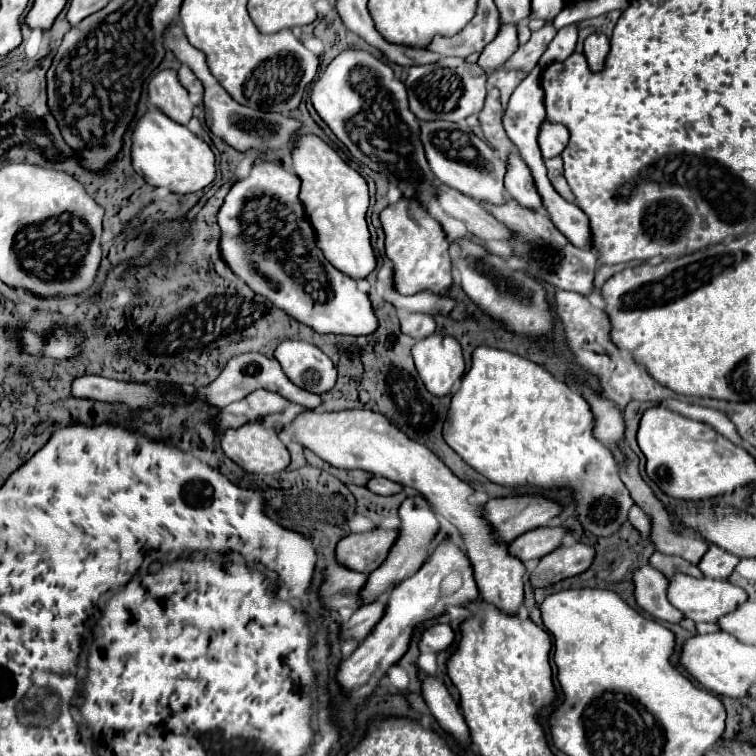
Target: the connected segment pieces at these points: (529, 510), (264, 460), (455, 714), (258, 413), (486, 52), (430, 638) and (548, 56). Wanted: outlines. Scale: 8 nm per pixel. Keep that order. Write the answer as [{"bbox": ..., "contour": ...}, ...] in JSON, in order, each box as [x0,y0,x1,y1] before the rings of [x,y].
[{"bbox":[485,495,563,543],"contour":[[[541,495],[497,497],[485,503],[485,515],[499,541],[511,543],[515,537],[535,527],[545,527],[557,517],[563,507]]]},{"bbox":[221,423,289,475],"contour":[[[247,423],[239,429],[229,429],[223,437],[221,437],[221,449],[225,451],[225,455],[235,461],[243,471],[253,473],[253,475],[271,475],[271,473],[279,473],[283,469],[287,469],[289,465],[289,451],[287,447],[281,443],[277,431],[265,429],[263,423]]]},{"bbox":[419,669,469,743],"contour":[[[419,669],[419,681],[421,681],[423,697],[425,697],[431,713],[439,721],[439,725],[445,731],[449,731],[457,739],[457,743],[469,743],[469,729],[465,725],[465,719],[463,719],[457,703],[447,693],[447,687],[437,677],[433,677],[431,673],[427,673],[423,669]]]},{"bbox":[245,389,289,417],"contour":[[[257,389],[249,393],[245,401],[249,405],[249,415],[253,417],[269,417],[273,413],[281,413],[289,405],[289,401],[285,401],[281,395],[265,389]]]},{"bbox":[477,25,519,75],"contour":[[[503,25],[501,31],[497,33],[497,37],[483,49],[477,63],[483,67],[483,71],[487,75],[491,75],[507,63],[507,59],[517,51],[517,47],[519,47],[517,27],[515,25]]]},{"bbox":[419,623,455,653],"contour":[[[435,623],[431,627],[427,627],[423,633],[421,633],[421,639],[419,639],[419,651],[421,653],[427,653],[427,651],[433,651],[433,653],[439,653],[443,649],[447,649],[455,639],[455,633],[449,625],[443,625],[443,623]]]},{"bbox":[539,23,578,67],"contour":[[[577,23],[560,29],[554,39],[549,44],[549,49],[543,53],[543,57],[539,59],[539,65],[545,67],[551,61],[563,61],[565,57],[569,57],[575,51],[578,39]]]}]

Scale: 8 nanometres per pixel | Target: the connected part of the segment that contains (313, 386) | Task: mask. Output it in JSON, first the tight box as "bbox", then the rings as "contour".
{"bbox":[275,341,337,393],"contour":[[[283,341],[275,349],[275,359],[283,367],[287,379],[311,393],[325,393],[337,381],[337,369],[331,359],[315,345],[305,341]]]}

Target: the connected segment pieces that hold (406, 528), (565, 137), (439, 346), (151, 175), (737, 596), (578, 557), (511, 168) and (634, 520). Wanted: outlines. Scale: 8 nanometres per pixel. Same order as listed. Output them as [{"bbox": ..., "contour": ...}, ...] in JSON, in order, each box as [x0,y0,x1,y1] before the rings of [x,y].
[{"bbox":[359,495,439,605],"contour":[[[423,495],[407,497],[399,507],[399,519],[401,519],[401,525],[399,525],[399,535],[397,535],[395,545],[391,547],[387,559],[373,573],[369,573],[367,583],[359,591],[359,601],[363,601],[361,605],[369,605],[369,603],[381,599],[393,587],[397,587],[403,579],[417,573],[419,567],[425,563],[425,559],[431,553],[431,547],[433,547],[437,533],[439,533],[439,521],[437,521],[435,513],[431,511],[431,505],[427,503],[427,499]]]},{"bbox":[539,121,569,159],"contour":[[[545,121],[541,125],[541,131],[539,131],[539,147],[541,147],[541,153],[543,153],[545,159],[561,155],[561,151],[567,145],[567,141],[569,141],[569,133],[567,133],[565,127],[551,125],[549,121]]]},{"bbox":[413,335,465,397],"contour":[[[431,335],[413,347],[415,367],[425,389],[435,397],[451,395],[465,373],[461,345],[449,335]]]},{"bbox":[133,109,217,195],"contour":[[[157,109],[147,111],[133,129],[133,165],[135,171],[145,177],[145,181],[153,187],[167,187],[173,193],[189,195],[205,189],[215,181],[217,167],[215,155],[211,147],[193,135],[185,125],[171,121],[167,115]]]},{"bbox":[667,573,747,623],"contour":[[[675,573],[675,575],[667,577],[667,583],[669,583],[667,585],[669,603],[673,603],[685,617],[693,619],[695,623],[699,623],[699,621],[715,623],[721,615],[731,613],[731,609],[737,609],[743,601],[747,601],[747,593],[741,587],[731,585],[729,581],[721,581],[721,579],[709,579],[709,577],[695,579],[691,575]]]},{"bbox":[529,541,595,587],"contour":[[[575,541],[573,545],[563,545],[553,553],[539,559],[535,571],[531,571],[529,581],[533,587],[549,587],[561,579],[579,575],[591,567],[595,559],[595,549],[591,545]]]},{"bbox":[505,153,543,209],"contour":[[[513,153],[509,157],[509,165],[507,165],[507,177],[505,177],[505,185],[507,191],[511,193],[511,197],[515,197],[515,201],[527,209],[543,209],[539,191],[535,187],[535,181],[531,177],[529,167],[523,163],[523,159]]]},{"bbox":[629,505,651,537],"contour":[[[635,505],[631,511],[629,511],[629,523],[639,531],[641,537],[649,537],[649,531],[651,531],[651,519],[641,513],[641,509]]]}]

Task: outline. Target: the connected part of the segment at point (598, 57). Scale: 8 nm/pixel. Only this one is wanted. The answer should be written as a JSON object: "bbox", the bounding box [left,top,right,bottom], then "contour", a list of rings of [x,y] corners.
{"bbox":[583,31,609,71],"contour":[[[595,31],[591,33],[587,39],[585,39],[585,49],[583,49],[583,55],[587,57],[587,63],[589,63],[589,69],[591,71],[603,71],[605,67],[605,59],[607,59],[607,53],[609,53],[609,37],[601,31]]]}

